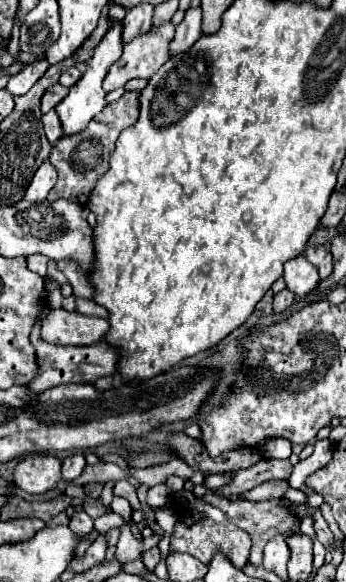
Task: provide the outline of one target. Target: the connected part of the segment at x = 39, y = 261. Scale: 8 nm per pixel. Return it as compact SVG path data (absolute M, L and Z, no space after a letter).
M29 255L27 257L27 267L39 275L45 275L45 269L47 269L47 261L43 255Z

